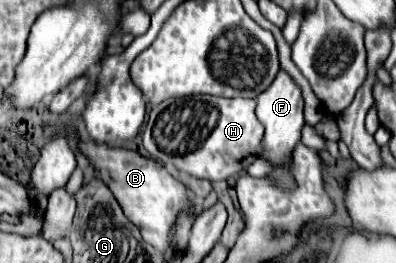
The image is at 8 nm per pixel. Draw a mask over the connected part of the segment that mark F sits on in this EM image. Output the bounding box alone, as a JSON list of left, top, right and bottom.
[256,69,304,187]

